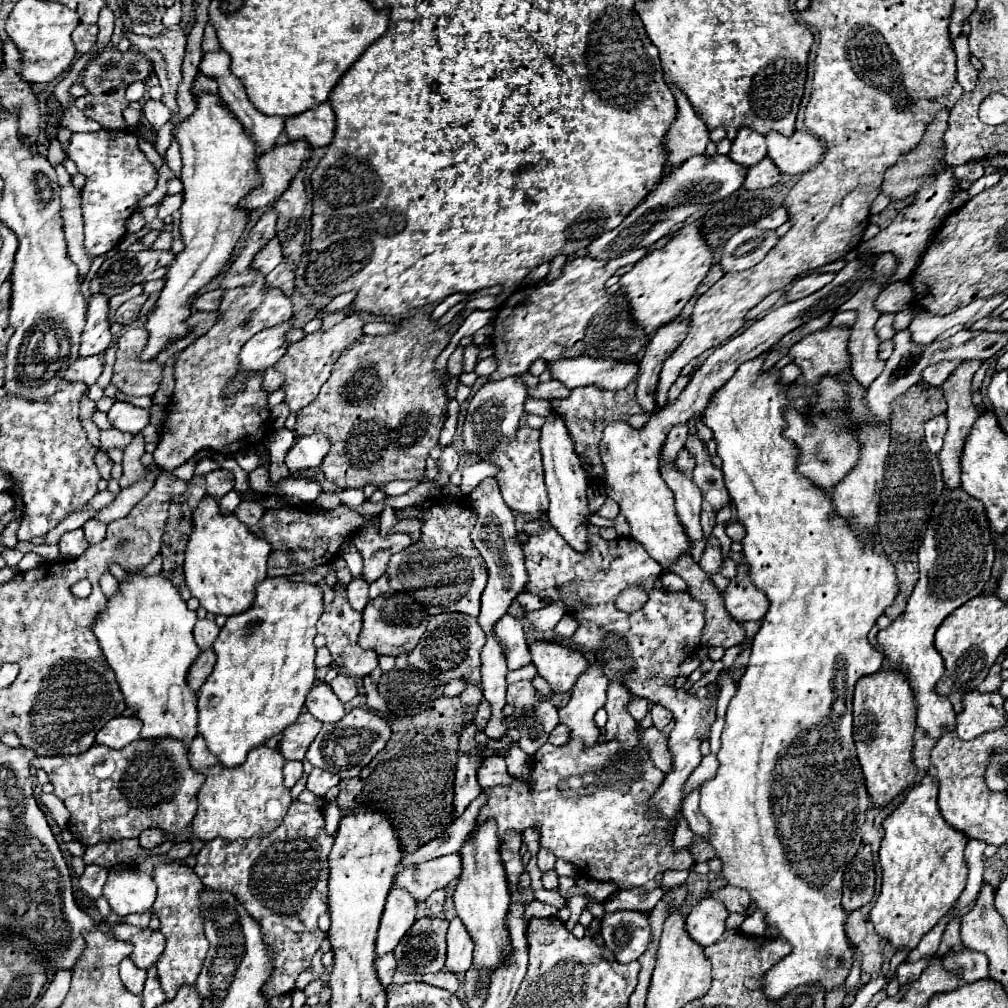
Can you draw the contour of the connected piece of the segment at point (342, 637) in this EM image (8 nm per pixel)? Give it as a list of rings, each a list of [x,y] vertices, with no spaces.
[[[336,583],[334,585],[334,599],[332,603],[324,609],[324,615],[318,621],[318,633],[326,635],[326,647],[332,653],[334,665],[338,671],[348,673],[352,677],[364,677],[368,675],[376,665],[378,665],[378,653],[372,653],[368,649],[362,649],[356,639],[362,627],[362,615],[356,613],[350,605],[348,605],[348,597],[346,597],[346,587]]]

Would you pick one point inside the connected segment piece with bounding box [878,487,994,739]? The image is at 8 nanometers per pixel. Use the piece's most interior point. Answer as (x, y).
(956, 555)

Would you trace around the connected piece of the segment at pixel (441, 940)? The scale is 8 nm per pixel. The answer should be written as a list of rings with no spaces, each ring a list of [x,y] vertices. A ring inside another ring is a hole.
[[[420,917],[394,949],[398,969],[410,973],[438,973],[446,961],[448,921],[438,917]]]

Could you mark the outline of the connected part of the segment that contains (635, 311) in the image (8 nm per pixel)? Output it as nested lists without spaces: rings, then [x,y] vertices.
[[[702,221],[684,225],[664,247],[644,255],[638,263],[634,263],[632,271],[620,277],[620,285],[632,307],[632,317],[640,327],[644,327],[646,335],[652,335],[658,327],[676,319],[682,307],[696,293],[702,279],[708,275],[714,263],[714,253],[702,237],[702,227]]]

